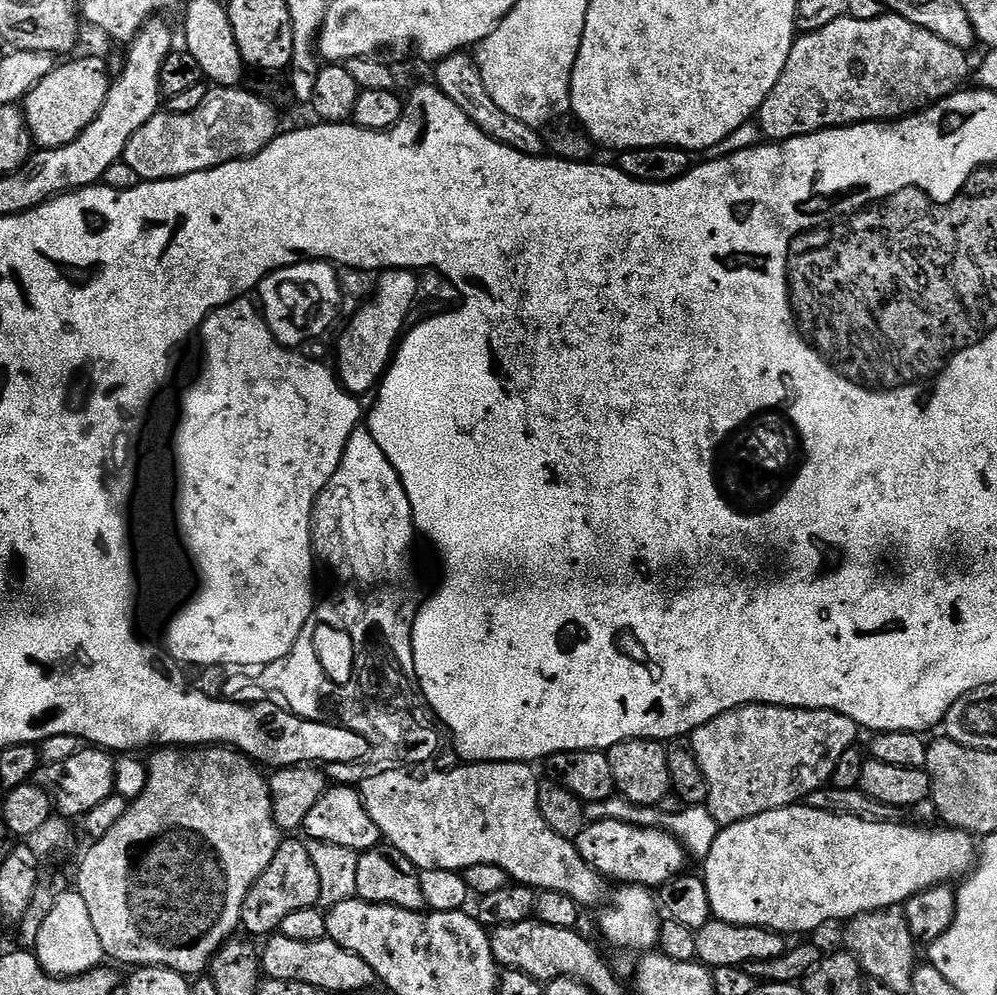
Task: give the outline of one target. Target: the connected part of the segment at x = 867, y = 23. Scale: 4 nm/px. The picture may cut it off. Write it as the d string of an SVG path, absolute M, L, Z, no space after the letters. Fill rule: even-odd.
M885 14L876 20L843 16L822 30L797 35L774 90L760 107L760 131L769 141L779 142L825 132L827 128L891 122L923 112L965 87L964 79L967 76L969 79L970 64L968 68L964 56L967 56L965 49L950 46L950 42L942 42L938 34L930 34L930 30L922 30L922 26L914 26L914 22L895 14Z

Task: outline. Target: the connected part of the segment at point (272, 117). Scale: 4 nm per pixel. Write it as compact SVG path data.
M216 86L209 91L202 106L190 110L190 114L164 110L150 118L150 122L130 138L122 162L131 166L144 182L176 180L179 176L205 172L258 155L281 131L280 116L273 104L258 98L247 87Z

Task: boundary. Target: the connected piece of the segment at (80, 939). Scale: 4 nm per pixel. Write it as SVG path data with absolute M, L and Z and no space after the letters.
M69 890L56 899L54 910L50 910L38 934L34 951L45 972L52 976L81 976L105 963L102 942L98 942L94 922L90 922L90 910L86 910L86 902L82 902L79 892Z

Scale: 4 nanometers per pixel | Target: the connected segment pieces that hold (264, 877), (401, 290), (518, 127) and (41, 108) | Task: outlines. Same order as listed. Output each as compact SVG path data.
M281 839L278 854L274 854L274 862L266 866L266 870L254 882L254 886L246 894L246 902L242 902L242 918L240 919L243 931L249 937L267 938L277 931L286 918L286 914L294 914L294 910L315 908L320 904L318 871L313 859L307 852L307 843L303 839Z
M390 271L382 274L382 277L380 295L357 317L349 319L340 342L340 349L337 352L336 372L338 378L344 388L353 395L364 391L364 388L374 388L376 381L379 380L381 369L389 357L389 349L399 333L400 324L416 289L417 282L409 273L400 274Z
M467 51L447 56L445 60L439 61L435 68L436 87L442 90L442 94L446 94L449 104L453 104L466 120L478 126L478 130L482 130L499 144L510 146L527 156L538 156L545 151L544 137L537 129L531 128L526 122L518 122L518 118L506 114L506 110L502 110L502 106L498 106L494 98L490 98L486 90L486 82L482 82L482 74L478 70L476 61Z
M84 56L81 60L70 61L69 64L57 63L52 72L46 74L46 78L38 82L38 86L31 88L22 101L22 111L28 128L32 131L33 141L40 148L57 148L74 142L74 138L78 138L78 134L82 134L82 130L86 130L86 126L90 126L90 122L94 122L94 118L102 110L113 79L113 73L108 73L107 62L100 56Z

